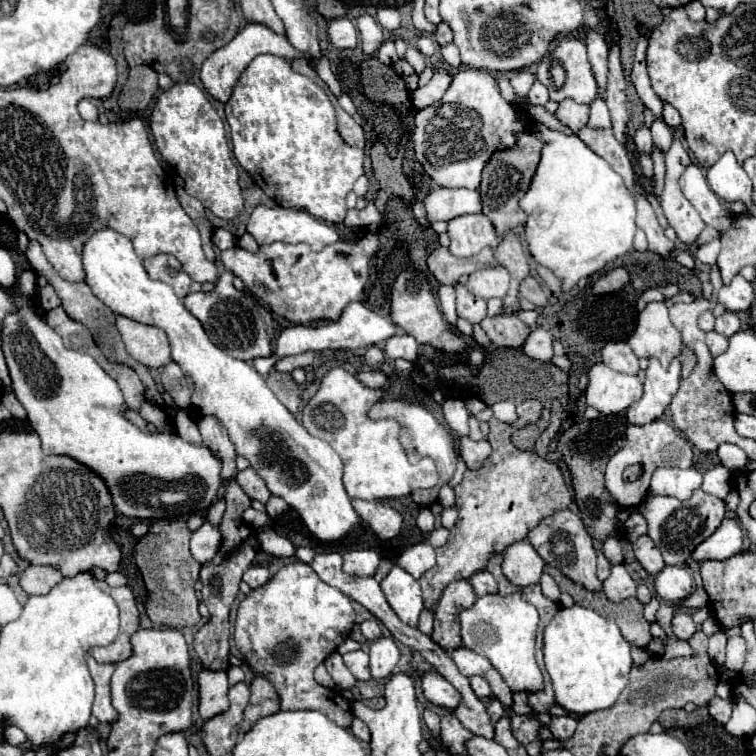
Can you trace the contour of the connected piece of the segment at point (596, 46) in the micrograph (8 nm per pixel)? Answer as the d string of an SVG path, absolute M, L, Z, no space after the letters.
M588 30L586 46L588 46L588 60L592 64L596 82L598 82L600 88L606 88L606 78L608 78L608 42L600 32Z

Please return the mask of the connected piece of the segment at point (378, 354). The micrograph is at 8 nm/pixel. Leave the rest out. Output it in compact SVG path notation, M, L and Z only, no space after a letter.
M368 346L366 354L364 354L364 360L366 360L368 366L378 368L378 364L382 364L386 358L384 358L384 352L378 346Z

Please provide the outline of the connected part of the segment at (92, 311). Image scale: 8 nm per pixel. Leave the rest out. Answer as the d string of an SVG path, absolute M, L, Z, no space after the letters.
M32 240L32 242L28 244L26 256L28 256L28 260L30 260L34 272L40 274L40 276L44 276L44 278L48 280L48 284L54 286L54 290L58 292L58 296L60 296L60 300L62 300L62 306L64 306L66 314L68 314L70 318L74 318L76 322L82 322L82 324L92 332L96 344L100 346L100 350L106 354L108 360L112 360L112 362L122 362L122 364L134 368L134 370L138 372L142 384L146 386L146 392L148 392L146 398L148 398L148 402L152 402L152 404L156 404L156 406L162 406L164 400L162 400L162 396L160 396L160 392L158 392L158 388L156 388L156 384L154 384L154 380L152 380L152 376L150 376L150 372L148 372L148 368L146 368L144 364L140 364L138 360L134 360L134 358L126 352L124 342L122 342L122 338L120 338L120 334L118 334L118 330L116 330L116 316L114 316L114 312L112 312L102 300L98 300L98 298L92 294L92 290L90 290L90 286L88 286L86 282L78 282L78 284L76 284L76 282L66 282L64 278L60 278L58 272L48 264L48 260L46 260L46 256L44 256L44 252L42 252L42 246L40 246L38 242Z

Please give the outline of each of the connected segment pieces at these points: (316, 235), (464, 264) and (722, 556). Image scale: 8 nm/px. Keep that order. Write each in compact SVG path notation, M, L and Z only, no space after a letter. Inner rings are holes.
M256 206L252 210L252 214L250 214L248 232L256 238L256 242L260 246L268 246L272 242L284 242L284 244L306 242L306 244L310 244L318 252L324 246L338 242L338 234L336 234L336 230L330 224L314 218L306 210L286 210L282 206L272 206L272 208L268 208L268 206Z
M436 248L428 260L428 270L430 274L446 286L454 286L462 274L472 274L474 270L480 270L482 266L494 266L496 258L494 252L490 248L486 248L482 254L478 256L470 256L470 258L458 258L454 256L448 248ZM484 262L484 264L482 264Z
M724 518L722 526L706 540L698 550L694 550L696 562L706 562L706 560L728 560L736 554L742 552L744 544L744 530L740 528L736 518Z

